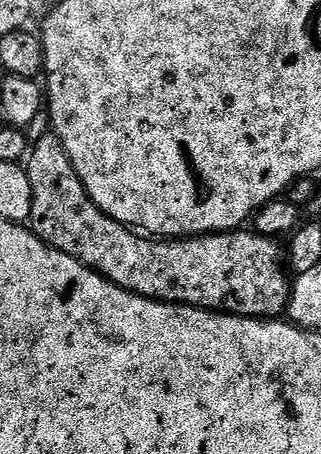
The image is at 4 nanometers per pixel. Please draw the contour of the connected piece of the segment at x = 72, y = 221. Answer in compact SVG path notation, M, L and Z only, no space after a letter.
M53 132L47 133L41 140L37 140L30 147L25 159L25 169L29 176L29 184L33 188L33 212L29 219L31 233L36 234L45 244L49 244L53 248L65 252L65 256L73 256L73 260L85 264L90 270L96 270L101 277L109 279L113 284L121 287L122 290L128 290L131 294L139 294L143 298L152 298L155 302L175 302L178 306L196 306L202 310L218 310L229 314L240 314L246 318L278 319L286 311L287 302L291 299L293 282L289 277L288 271L285 269L284 247L282 245L279 247L275 243L278 241L274 237L258 232L250 234L247 228L240 228L228 230L226 234L200 234L196 237L182 240L152 240L150 237L132 230L130 226L122 226L117 220L113 220L108 214L101 212L101 208L97 208L97 204L93 204L93 200L87 194L87 189L81 184L81 180L69 160L69 156L65 152L61 140Z

